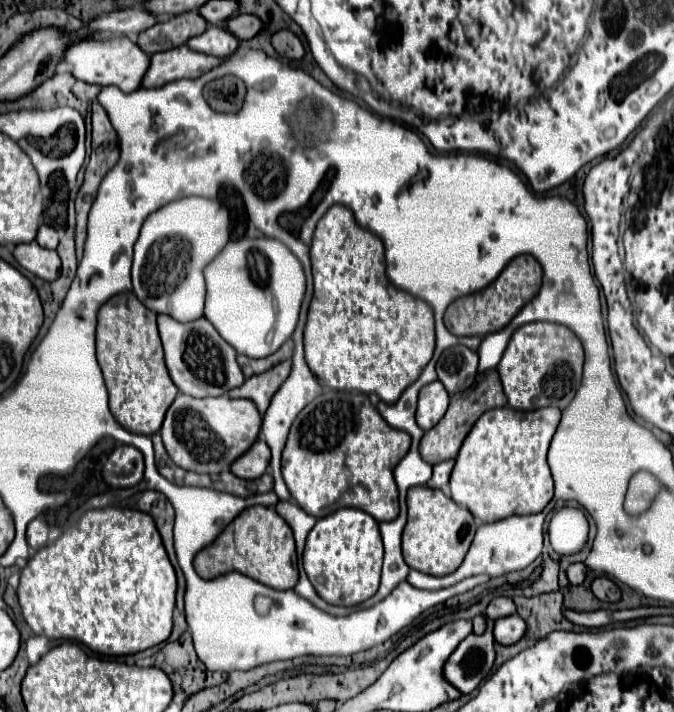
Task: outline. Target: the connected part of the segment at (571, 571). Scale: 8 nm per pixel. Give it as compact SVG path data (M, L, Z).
M571 564L567 568L567 578L571 584L581 584L585 580L585 564Z

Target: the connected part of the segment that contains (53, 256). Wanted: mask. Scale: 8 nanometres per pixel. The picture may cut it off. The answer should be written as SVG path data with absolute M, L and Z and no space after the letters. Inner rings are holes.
M29 242L29 244L19 244L13 256L21 268L33 272L35 276L47 282L53 282L59 278L61 260L55 250L47 250L47 248L41 248L37 242Z

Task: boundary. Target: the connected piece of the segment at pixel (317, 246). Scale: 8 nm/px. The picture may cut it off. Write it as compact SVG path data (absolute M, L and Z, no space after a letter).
M331 206L319 220L311 244L311 264L315 294L305 326L305 360L311 372L333 390L375 392L383 402L395 402L401 392L419 378L433 356L435 322L431 306L403 290L397 290L389 282L381 238L361 228L347 206Z

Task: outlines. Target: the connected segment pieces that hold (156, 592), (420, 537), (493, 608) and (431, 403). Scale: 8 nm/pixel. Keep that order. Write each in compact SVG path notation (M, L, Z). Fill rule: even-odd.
M131 508L87 510L59 540L39 548L21 570L19 604L29 628L51 640L77 640L107 656L137 654L165 642L173 628L177 576L149 514Z
M429 486L411 488L407 492L407 508L407 526L403 530L405 562L423 574L445 576L455 572L461 566L477 530L473 514L455 504L453 498L449 498L441 490L433 490Z
M499 596L499 598L493 598L487 606L487 616L493 618L493 620L499 620L499 618L505 618L505 616L513 616L517 614L517 608L513 604L511 598L505 598L505 596Z
M437 380L421 388L419 392L419 406L417 406L417 424L423 430L431 430L445 414L449 406L449 394L445 386Z

